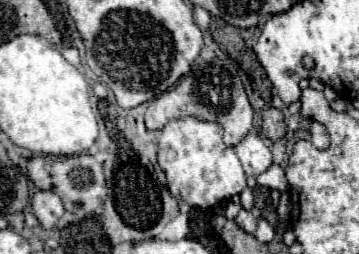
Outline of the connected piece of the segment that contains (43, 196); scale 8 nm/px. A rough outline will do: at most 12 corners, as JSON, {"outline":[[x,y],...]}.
{"outline":[[35,192],[33,214],[41,228],[51,230],[65,214],[61,198]]}

